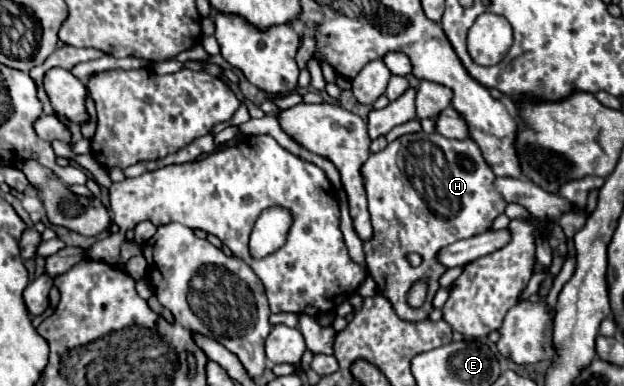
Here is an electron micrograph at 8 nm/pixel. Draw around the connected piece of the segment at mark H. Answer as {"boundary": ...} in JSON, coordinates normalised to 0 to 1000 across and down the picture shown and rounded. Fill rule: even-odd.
{"boundary":[[[671,339],[671,345],[646,350],[633,360],[614,391],[598,396],[588,412],[588,422],[582,427],[582,459],[585,459],[585,490],[588,490],[591,552],[595,552],[595,583],[598,583],[598,614],[582,630],[588,702],[601,723],[607,759],[614,759],[627,780],[633,811],[646,832],[678,832],[694,806],[694,769],[707,744],[704,718],[716,702],[716,692],[700,676],[700,655],[736,619],[752,619],[784,598],[793,562],[800,562],[809,547],[813,521],[793,490],[790,479],[793,448],[777,422],[768,376],[758,360],[742,360],[742,365],[716,360],[704,345],[684,350],[681,339]],[[652,655],[671,655],[678,666],[678,681],[671,692],[659,692],[655,676],[649,671]],[[678,718],[688,723],[684,780],[678,795],[659,801],[649,780],[652,754],[668,723],[678,723]]]}

